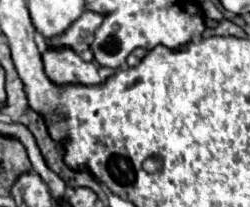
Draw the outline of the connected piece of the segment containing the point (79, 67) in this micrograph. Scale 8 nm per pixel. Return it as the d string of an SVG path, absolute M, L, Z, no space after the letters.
M45 48L41 56L45 74L55 84L101 84L97 66L85 62L71 48Z

